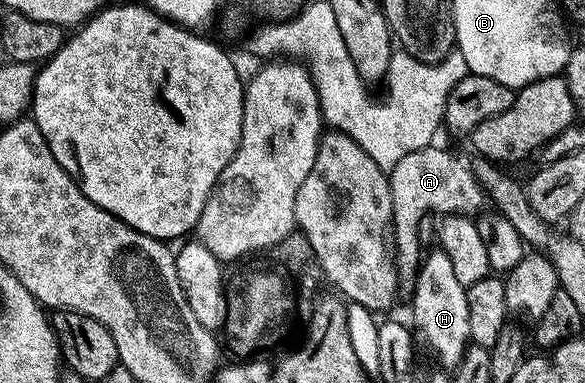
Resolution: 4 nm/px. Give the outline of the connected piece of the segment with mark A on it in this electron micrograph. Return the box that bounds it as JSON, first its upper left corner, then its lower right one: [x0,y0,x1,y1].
[389,145,485,251]

